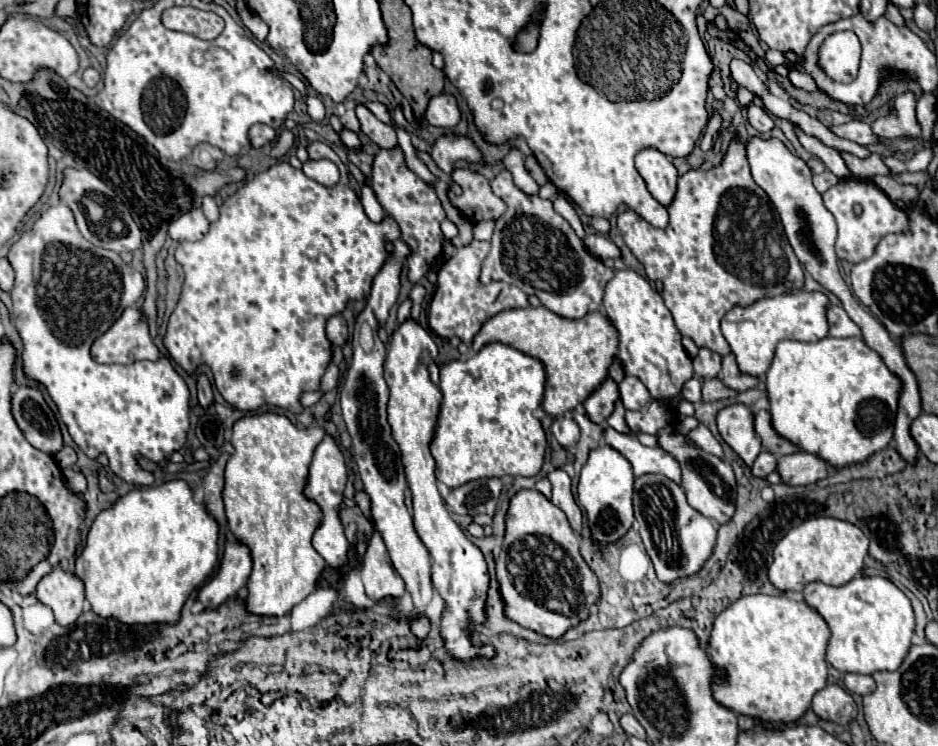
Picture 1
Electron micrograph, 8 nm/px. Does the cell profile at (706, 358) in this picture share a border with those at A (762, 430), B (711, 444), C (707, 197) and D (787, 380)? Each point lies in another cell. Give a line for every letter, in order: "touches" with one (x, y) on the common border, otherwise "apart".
A: apart
B: apart
C: touches (712, 351)
D: apart

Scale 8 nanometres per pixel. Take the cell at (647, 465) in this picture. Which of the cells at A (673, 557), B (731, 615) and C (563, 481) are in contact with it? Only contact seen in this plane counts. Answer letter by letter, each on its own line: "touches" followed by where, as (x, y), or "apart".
A: touches (659, 473)
B: apart
C: apart

